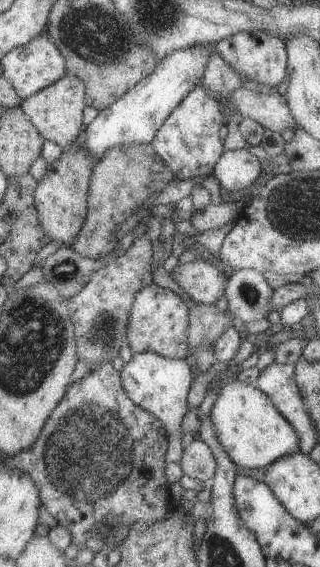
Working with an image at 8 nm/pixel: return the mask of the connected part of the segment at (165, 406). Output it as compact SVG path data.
M144 350L133 353L130 360L123 363L119 373L122 388L130 402L152 414L165 428L168 448L165 452L164 474L168 485L178 482L184 474L183 468L180 468L180 422L188 410L186 396L193 380L190 367L184 359L169 359Z

